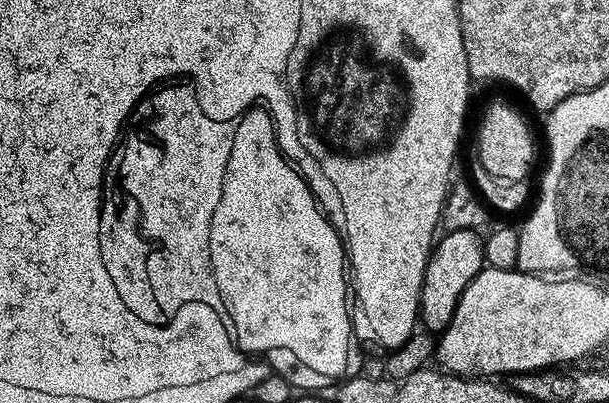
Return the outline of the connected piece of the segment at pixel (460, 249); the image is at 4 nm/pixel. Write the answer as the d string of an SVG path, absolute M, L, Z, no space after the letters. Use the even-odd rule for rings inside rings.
M474 229L444 232L431 250L431 258L425 265L419 315L422 328L424 325L425 328L432 329L435 335L442 334L449 327L465 287L469 287L469 283L473 283L473 279L485 268L484 238L479 236Z

